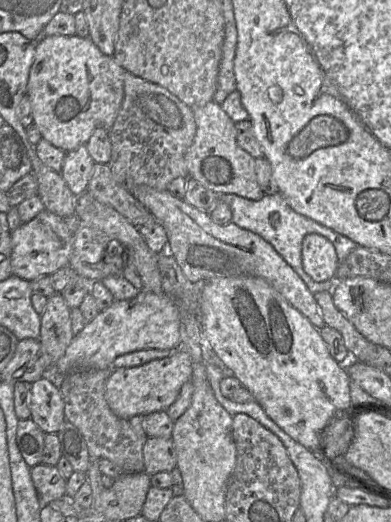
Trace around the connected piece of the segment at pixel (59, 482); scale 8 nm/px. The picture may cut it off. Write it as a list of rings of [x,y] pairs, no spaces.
[[[40,463],[30,468],[30,475],[43,505],[48,505],[65,495],[66,479],[56,466]]]

